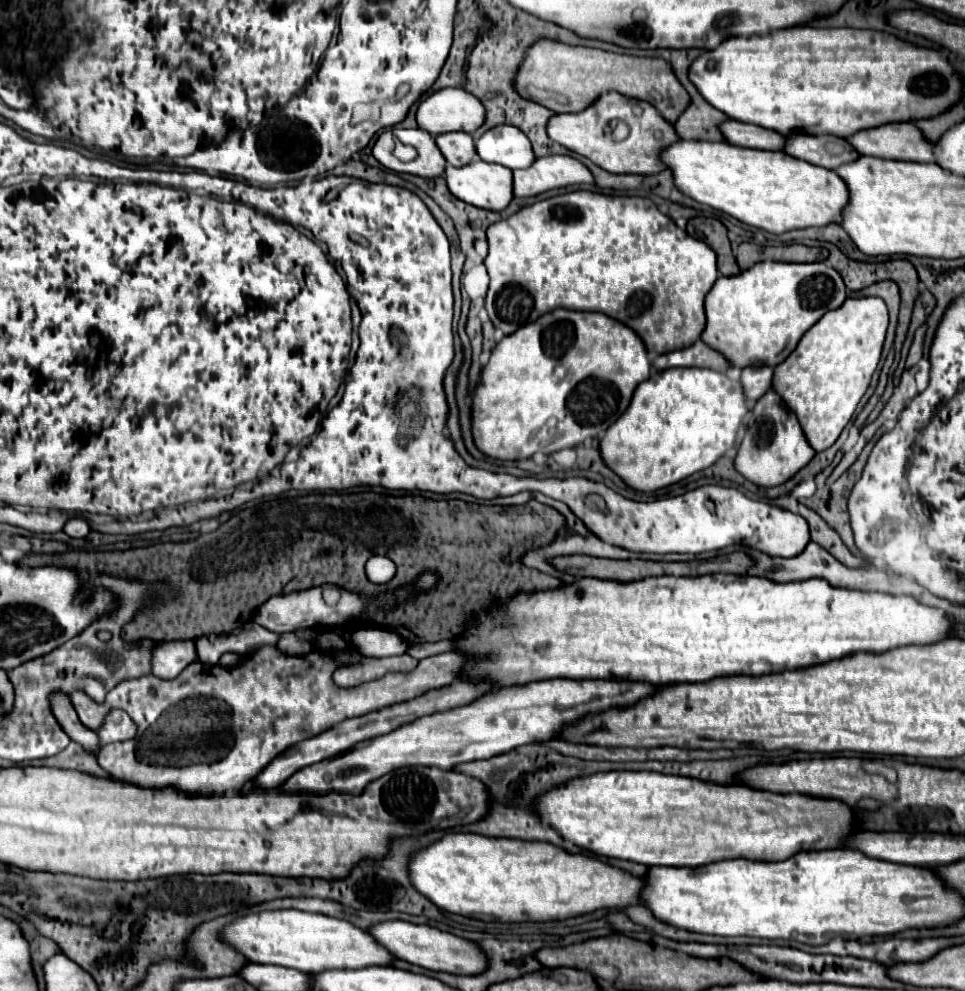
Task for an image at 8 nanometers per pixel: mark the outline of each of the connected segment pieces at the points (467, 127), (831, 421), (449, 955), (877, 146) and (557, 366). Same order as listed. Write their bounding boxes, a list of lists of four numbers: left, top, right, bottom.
[[416,88,484,136],[774,298,888,452],[366,920,484,972],[846,122,932,162],[472,310,650,460]]

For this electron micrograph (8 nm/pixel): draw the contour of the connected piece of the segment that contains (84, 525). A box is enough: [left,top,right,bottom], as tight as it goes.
[64,518,90,538]

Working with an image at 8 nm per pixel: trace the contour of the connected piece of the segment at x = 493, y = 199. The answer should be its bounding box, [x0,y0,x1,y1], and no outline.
[444,160,512,210]

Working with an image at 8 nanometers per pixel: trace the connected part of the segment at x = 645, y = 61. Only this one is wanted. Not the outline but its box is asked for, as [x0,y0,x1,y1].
[514,38,688,124]

